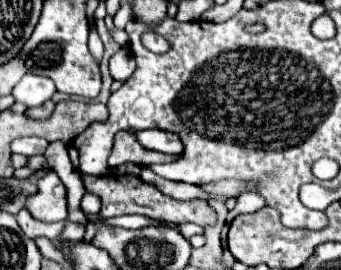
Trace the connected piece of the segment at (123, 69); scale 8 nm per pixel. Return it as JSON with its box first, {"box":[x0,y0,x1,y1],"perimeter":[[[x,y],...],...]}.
{"box":[110,46,136,80],"perimeter":[[[124,46],[120,48],[112,58],[110,58],[110,74],[114,80],[128,80],[132,72],[136,70],[136,60],[130,54],[130,48]]]}

